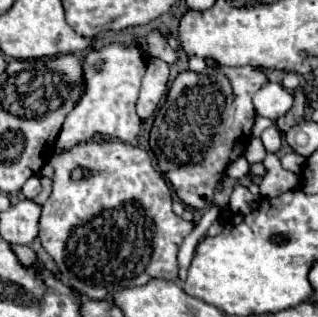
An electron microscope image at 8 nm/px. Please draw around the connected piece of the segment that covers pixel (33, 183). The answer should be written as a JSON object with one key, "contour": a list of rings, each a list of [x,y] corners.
{"contour":[[[38,176],[28,178],[26,184],[22,186],[22,194],[24,194],[26,198],[34,198],[38,192],[40,192],[40,178],[38,178]]]}

